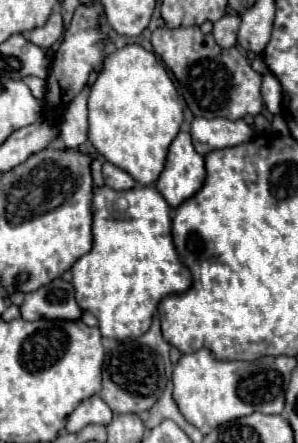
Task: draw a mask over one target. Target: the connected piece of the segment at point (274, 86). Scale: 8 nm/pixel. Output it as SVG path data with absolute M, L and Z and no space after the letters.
M267 72L263 76L261 94L263 94L263 102L265 102L267 110L271 114L279 114L279 110L281 110L281 84L271 72Z

